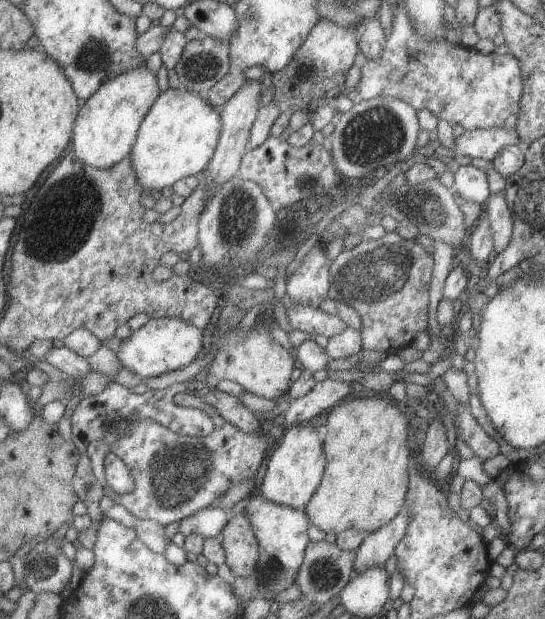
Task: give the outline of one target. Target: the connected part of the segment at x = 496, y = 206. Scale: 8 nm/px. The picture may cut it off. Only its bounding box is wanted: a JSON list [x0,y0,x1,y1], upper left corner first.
[482,193,512,255]

